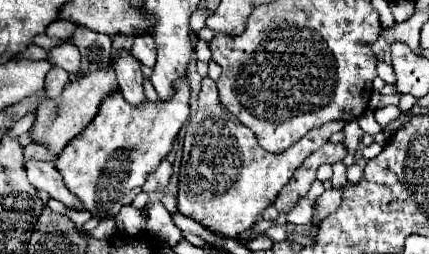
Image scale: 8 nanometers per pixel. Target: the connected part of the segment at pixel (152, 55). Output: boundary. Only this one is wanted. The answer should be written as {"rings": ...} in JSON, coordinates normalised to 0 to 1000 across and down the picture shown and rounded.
{"rings":[[[319,130],[310,154],[310,185],[305,185],[310,224],[319,224],[338,264],[357,264],[366,209],[361,209],[361,169],[357,146],[347,130]]]}

